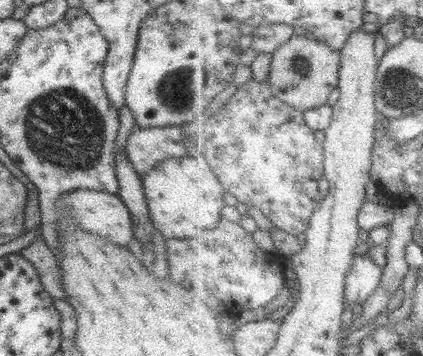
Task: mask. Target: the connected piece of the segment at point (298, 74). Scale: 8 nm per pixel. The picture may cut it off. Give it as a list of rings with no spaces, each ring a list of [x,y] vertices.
[[[300,32],[273,54],[270,83],[275,96],[304,112],[327,105],[333,91],[339,88],[342,61],[341,50],[335,50],[306,32]]]

